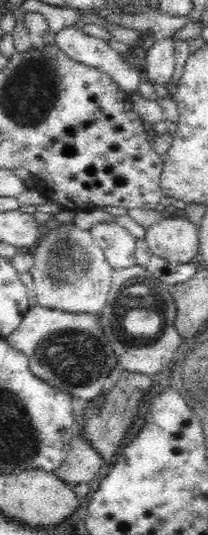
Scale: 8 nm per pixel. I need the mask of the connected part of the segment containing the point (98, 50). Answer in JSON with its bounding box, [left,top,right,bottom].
[53,27,142,92]

